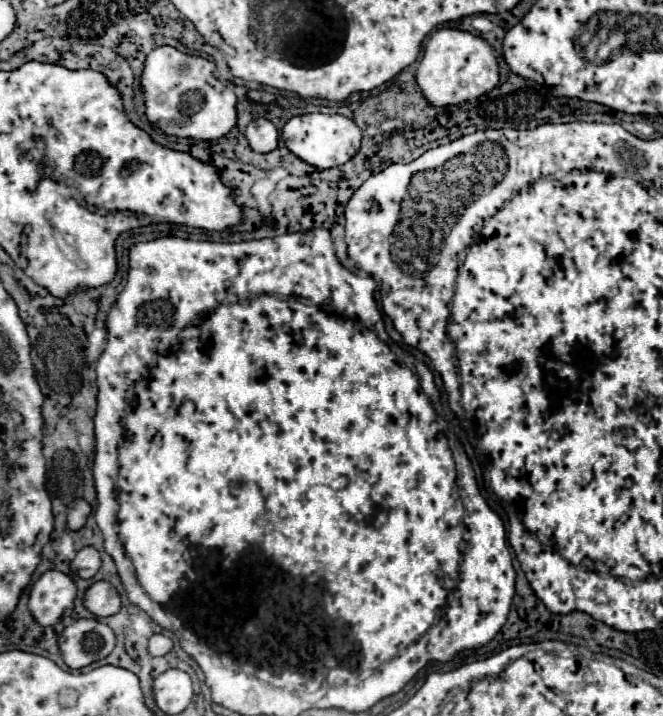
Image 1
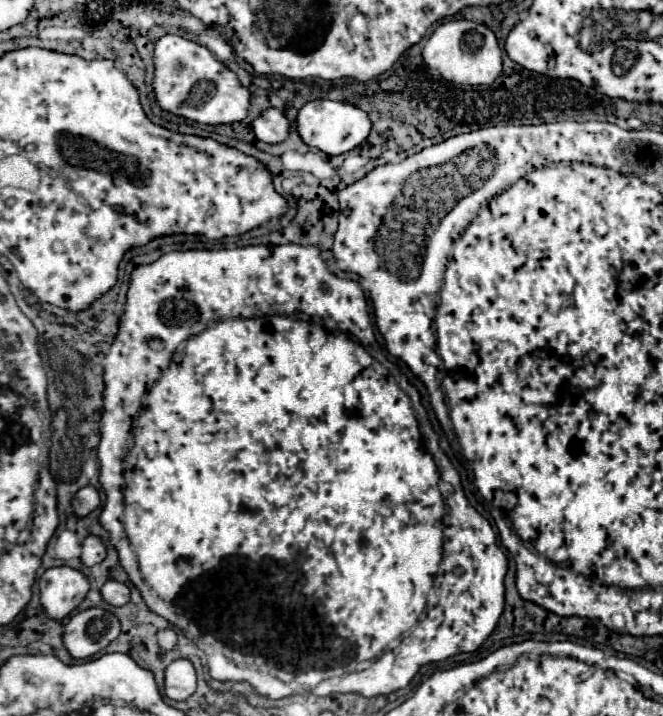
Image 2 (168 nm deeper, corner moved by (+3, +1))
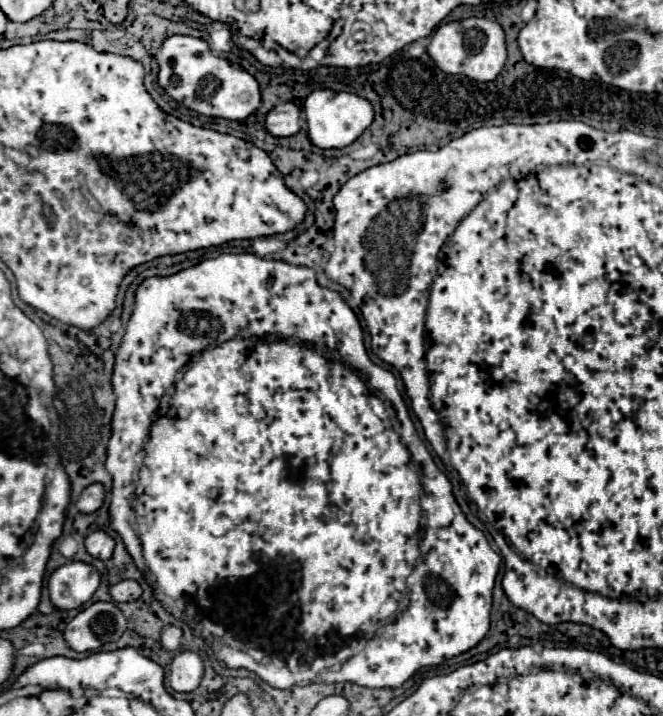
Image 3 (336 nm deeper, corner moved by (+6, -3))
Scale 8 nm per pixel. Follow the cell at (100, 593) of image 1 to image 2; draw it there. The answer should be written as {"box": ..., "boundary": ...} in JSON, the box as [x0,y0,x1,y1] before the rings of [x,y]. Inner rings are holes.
{"box":[101,581,131,605],"boundary":[[[107,581],[101,589],[101,595],[111,605],[125,605],[125,603],[129,603],[131,591],[127,585],[123,585],[119,581]]]}

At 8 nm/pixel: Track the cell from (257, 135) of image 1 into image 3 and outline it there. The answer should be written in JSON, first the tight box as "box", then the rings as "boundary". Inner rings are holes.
{"box":[264,103,300,137],"boundary":[[[294,103],[276,105],[264,121],[264,127],[274,137],[290,137],[300,131],[300,109]]]}

